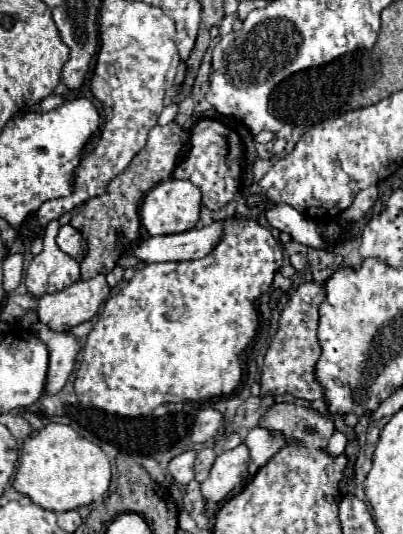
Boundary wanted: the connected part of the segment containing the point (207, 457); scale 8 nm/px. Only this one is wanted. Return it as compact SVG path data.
M206 447L206 449L198 451L196 465L194 465L196 481L200 481L200 483L202 483L202 481L208 477L208 471L210 471L210 467L212 467L214 459L216 459L216 453L214 453L214 449L212 449L212 447Z

